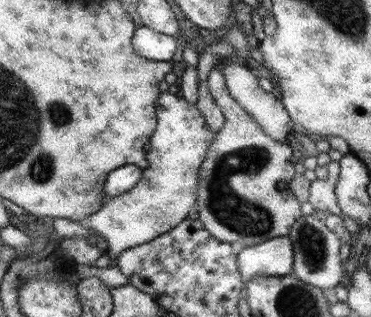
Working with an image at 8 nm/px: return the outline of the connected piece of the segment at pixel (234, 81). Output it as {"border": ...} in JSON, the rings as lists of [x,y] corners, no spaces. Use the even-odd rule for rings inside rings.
{"border":[[[230,63],[221,66],[221,73],[228,94],[235,100],[235,103],[257,123],[259,130],[271,140],[279,143],[285,143],[287,135],[293,132],[293,123],[287,115],[283,104],[280,101],[277,92],[265,92],[258,84],[257,77],[251,72],[247,65]]]}

